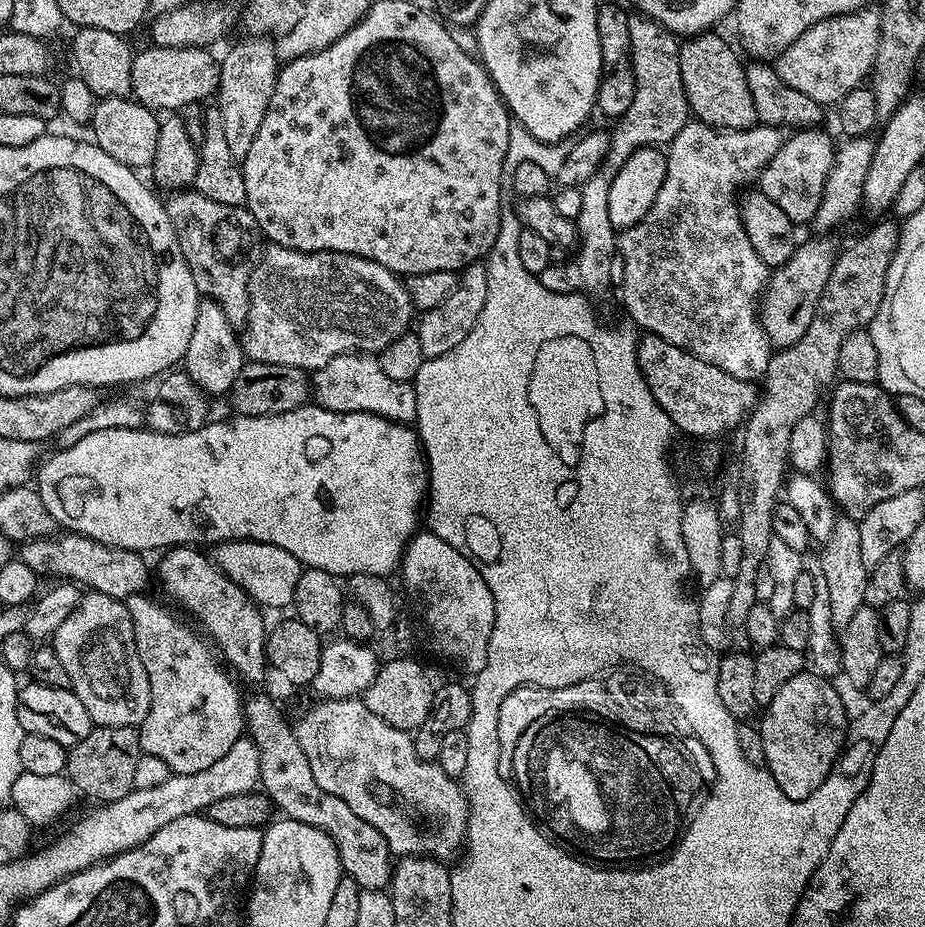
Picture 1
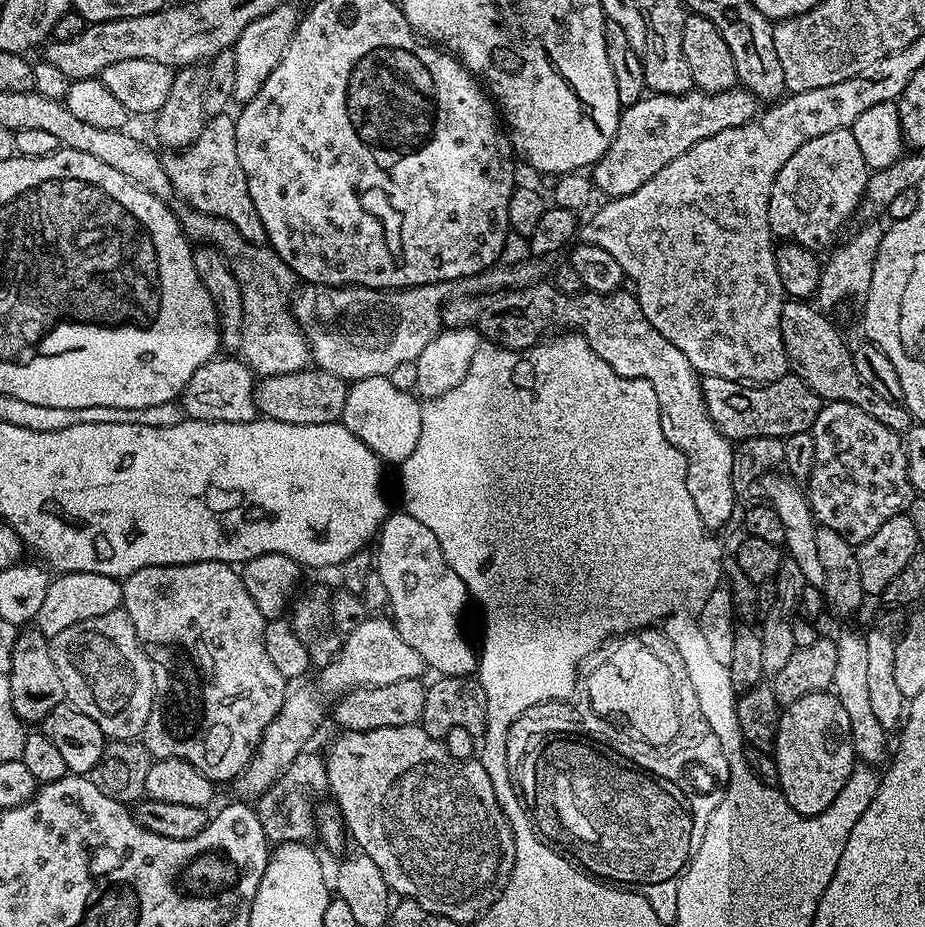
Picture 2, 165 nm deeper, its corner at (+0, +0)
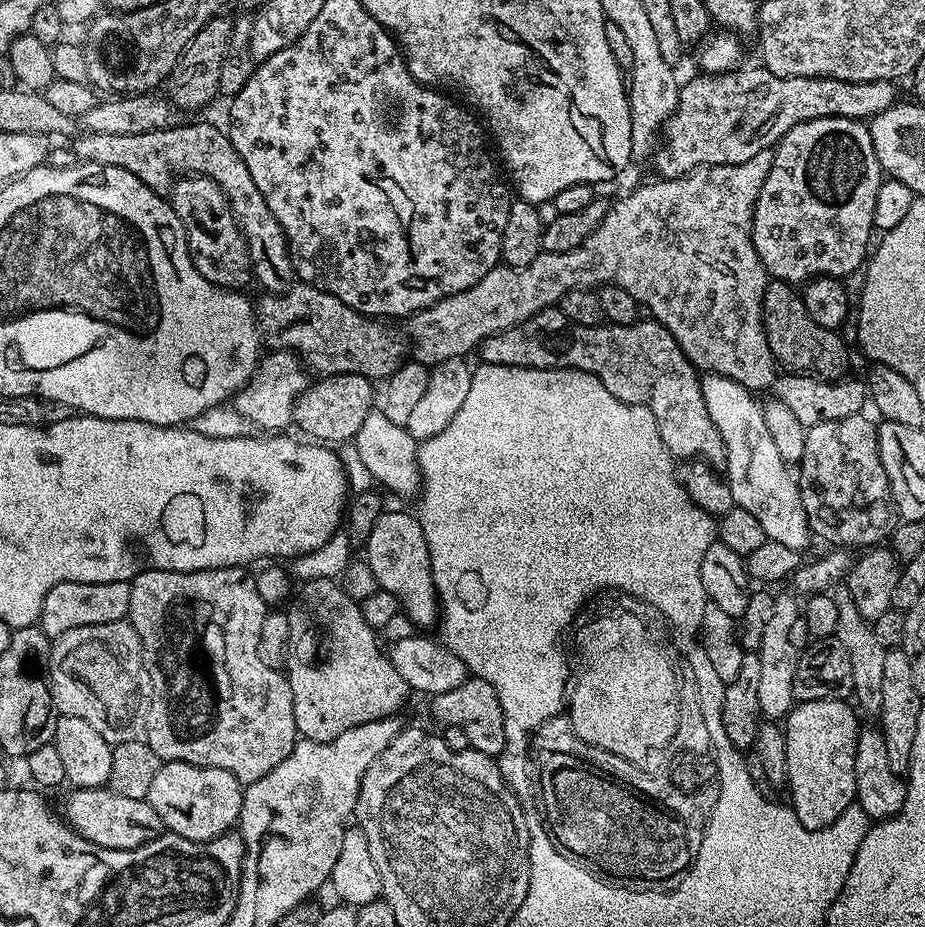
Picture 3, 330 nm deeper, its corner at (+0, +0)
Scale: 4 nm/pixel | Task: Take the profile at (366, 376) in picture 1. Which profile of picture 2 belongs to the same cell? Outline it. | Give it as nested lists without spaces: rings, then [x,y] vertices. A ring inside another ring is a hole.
[[[387,376],[362,378],[348,384],[346,404],[342,406],[339,423],[344,424],[350,434],[366,442],[366,446],[374,450],[374,454],[379,456],[385,465],[399,466],[406,458],[410,458],[410,454],[414,454],[414,446],[418,446],[418,434],[422,434],[422,404],[412,392],[398,390],[398,386],[394,386],[394,382],[390,382]]]

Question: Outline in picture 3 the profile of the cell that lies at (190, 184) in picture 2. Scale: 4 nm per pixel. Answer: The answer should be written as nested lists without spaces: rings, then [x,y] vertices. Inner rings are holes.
[[[184,124],[181,128],[176,127],[159,128],[142,134],[98,134],[87,131],[77,135],[70,147],[77,161],[125,168],[147,188],[161,194],[171,193],[177,178],[189,174],[209,176],[226,194],[228,205],[232,207],[232,213],[236,215],[236,221],[244,233],[255,283],[260,283],[264,290],[272,294],[289,291],[297,283],[298,277],[292,265],[288,239],[278,218],[270,214],[270,206],[266,198],[262,198],[262,190],[258,190],[250,170],[246,170],[242,154],[234,150],[227,131],[223,127],[215,128],[212,124]]]

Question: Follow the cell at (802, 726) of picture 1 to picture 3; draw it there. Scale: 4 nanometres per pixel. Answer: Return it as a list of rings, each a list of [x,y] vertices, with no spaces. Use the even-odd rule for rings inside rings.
[[[847,699],[806,700],[797,703],[783,721],[784,741],[786,742],[786,770],[788,771],[787,791],[792,791],[790,807],[798,822],[811,832],[830,826],[840,817],[856,798],[856,779],[854,778],[854,756],[856,739],[862,727],[856,721],[858,712]]]

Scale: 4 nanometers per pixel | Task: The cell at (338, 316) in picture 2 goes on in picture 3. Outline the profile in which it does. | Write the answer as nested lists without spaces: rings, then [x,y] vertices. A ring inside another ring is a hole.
[[[763,148],[761,152],[754,154],[754,158],[750,158],[750,162],[710,164],[706,168],[696,168],[692,172],[689,172],[687,176],[679,176],[673,180],[656,178],[653,184],[644,184],[641,188],[634,189],[629,196],[622,197],[617,204],[613,203],[608,209],[606,218],[598,226],[598,230],[594,230],[594,234],[590,234],[590,238],[586,238],[586,242],[582,242],[582,246],[578,246],[574,250],[566,250],[562,254],[541,251],[540,256],[534,258],[534,262],[530,262],[530,266],[526,266],[525,268],[497,266],[490,269],[474,286],[470,286],[453,296],[445,296],[443,300],[440,300],[434,306],[424,308],[421,312],[416,312],[412,316],[407,317],[408,332],[406,331],[406,336],[410,341],[410,348],[414,353],[414,359],[419,364],[435,366],[441,364],[444,360],[467,357],[469,355],[467,352],[475,353],[480,345],[484,343],[486,337],[504,332],[507,328],[513,328],[514,325],[521,324],[524,320],[529,320],[530,317],[538,314],[543,308],[559,305],[560,299],[570,290],[574,290],[575,288],[595,289],[602,284],[616,284],[622,290],[626,290],[626,294],[633,296],[636,299],[636,303],[640,305],[641,309],[646,310],[647,315],[651,319],[657,320],[663,328],[670,330],[670,334],[679,342],[680,349],[684,351],[688,361],[701,373],[713,372],[719,376],[725,376],[749,390],[757,390],[756,388],[771,389],[776,382],[778,365],[774,357],[772,357],[770,346],[766,342],[763,321],[764,291],[768,289],[770,277],[767,270],[764,269],[764,264],[760,260],[758,250],[752,241],[752,219],[754,218],[754,206],[758,202],[758,194],[762,194],[762,186],[766,182],[766,174],[770,174],[772,153],[772,148]]]

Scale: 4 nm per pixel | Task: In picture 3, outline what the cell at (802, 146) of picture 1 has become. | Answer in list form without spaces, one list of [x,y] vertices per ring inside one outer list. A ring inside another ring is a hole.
[[[841,116],[830,118],[818,118],[807,120],[798,126],[794,126],[779,144],[775,145],[772,153],[772,165],[770,174],[766,174],[766,182],[762,186],[762,194],[758,194],[758,202],[754,206],[754,218],[752,219],[752,241],[758,250],[758,256],[764,264],[769,277],[784,280],[793,286],[803,285],[809,280],[815,280],[818,276],[835,276],[837,278],[848,278],[848,275],[856,267],[863,265],[870,256],[870,245],[874,240],[874,198],[878,198],[878,190],[882,183],[880,163],[874,154],[874,142],[872,141],[872,129],[867,123],[858,120],[847,120]]]

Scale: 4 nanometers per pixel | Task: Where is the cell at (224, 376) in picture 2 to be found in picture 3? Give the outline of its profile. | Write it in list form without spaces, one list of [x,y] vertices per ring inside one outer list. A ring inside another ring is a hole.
[[[272,350],[256,365],[256,374],[236,393],[234,407],[253,429],[264,434],[280,434],[287,424],[293,423],[292,415],[298,398],[309,388],[310,372],[303,360],[294,352]]]

